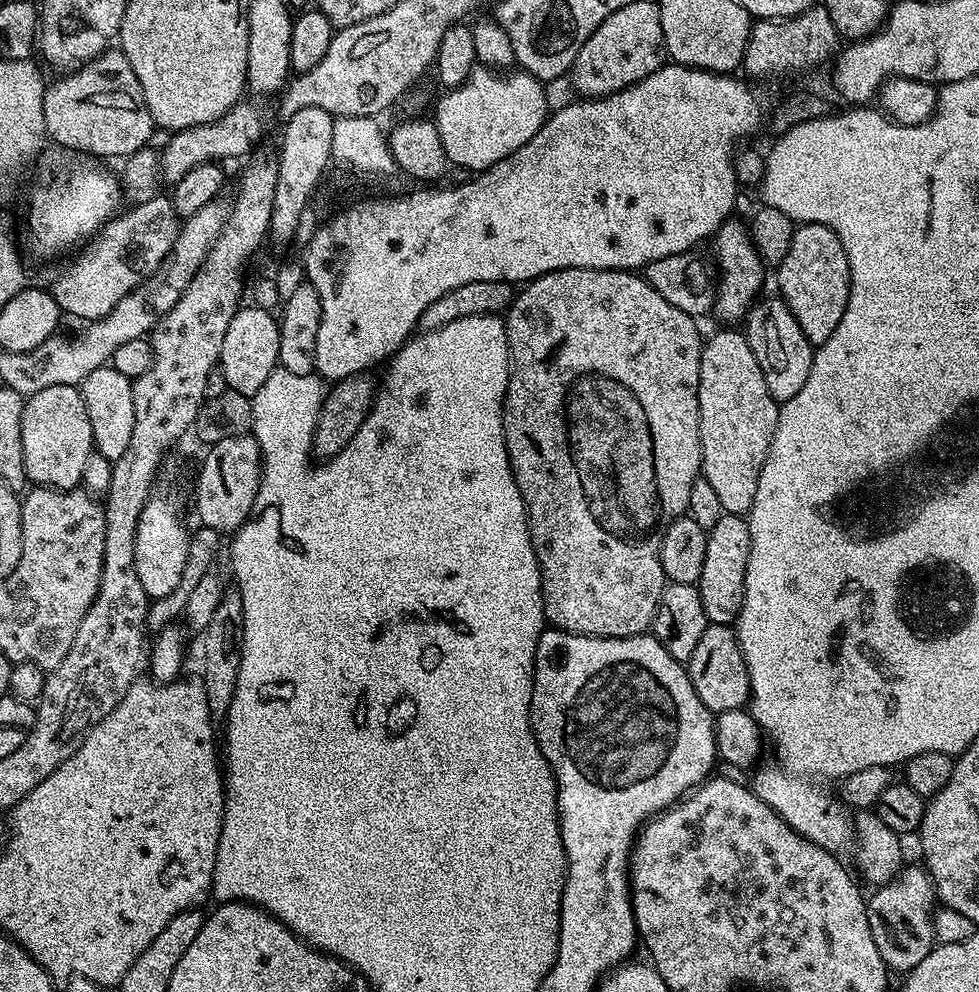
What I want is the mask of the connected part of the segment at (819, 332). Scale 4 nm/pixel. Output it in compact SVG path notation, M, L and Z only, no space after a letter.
M801 224L797 227L794 238L790 238L790 250L786 258L778 265L780 272L779 295L784 305L798 318L802 334L813 346L825 344L834 334L842 314L846 314L848 295L850 294L850 266L838 234L826 226Z

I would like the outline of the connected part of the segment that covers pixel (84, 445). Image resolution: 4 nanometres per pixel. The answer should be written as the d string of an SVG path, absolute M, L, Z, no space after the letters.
M63 384L62 386L46 386L46 390L38 390L34 395L27 397L24 401L24 409L22 410L22 458L26 462L26 474L28 480L33 485L43 486L45 488L58 488L67 490L77 487L84 479L84 471L86 470L86 458L90 458L90 454L94 451L90 418L87 417L86 406L83 402L83 396L79 387L74 384Z

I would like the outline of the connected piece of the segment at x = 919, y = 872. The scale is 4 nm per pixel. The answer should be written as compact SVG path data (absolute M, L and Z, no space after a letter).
M917 866L917 868L901 867L896 879L888 884L881 884L875 889L873 896L867 897L866 918L870 922L870 934L874 934L874 946L878 946L878 954L882 954L882 962L893 973L907 974L912 971L926 954L930 954L934 947L934 911L932 907L937 907L936 888L932 885L932 879L928 876L927 868Z

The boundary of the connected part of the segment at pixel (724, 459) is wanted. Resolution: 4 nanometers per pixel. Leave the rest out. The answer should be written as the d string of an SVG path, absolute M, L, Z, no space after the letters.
M732 326L721 329L709 340L707 337L700 350L700 466L702 478L718 493L724 513L747 517L754 494L758 494L758 474L762 474L770 442L778 431L781 405L766 390L762 366L750 350L747 335Z

